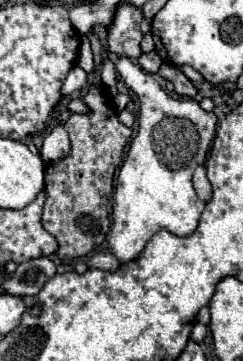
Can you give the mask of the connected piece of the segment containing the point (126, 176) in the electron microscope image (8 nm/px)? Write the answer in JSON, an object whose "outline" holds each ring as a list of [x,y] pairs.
{"outline":[[[129,58],[117,62],[117,72],[139,98],[139,130],[129,146],[127,160],[119,170],[111,212],[113,226],[107,238],[115,258],[125,264],[135,260],[149,238],[161,228],[175,236],[189,236],[195,232],[205,202],[197,198],[191,178],[193,170],[207,158],[217,128],[217,116],[205,112],[191,98],[167,94],[153,74],[145,72]]]}

